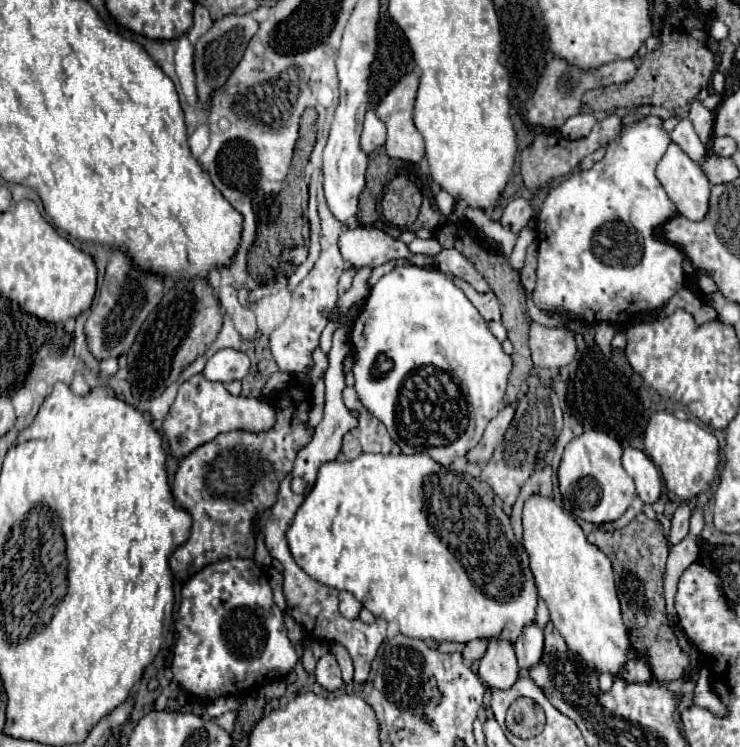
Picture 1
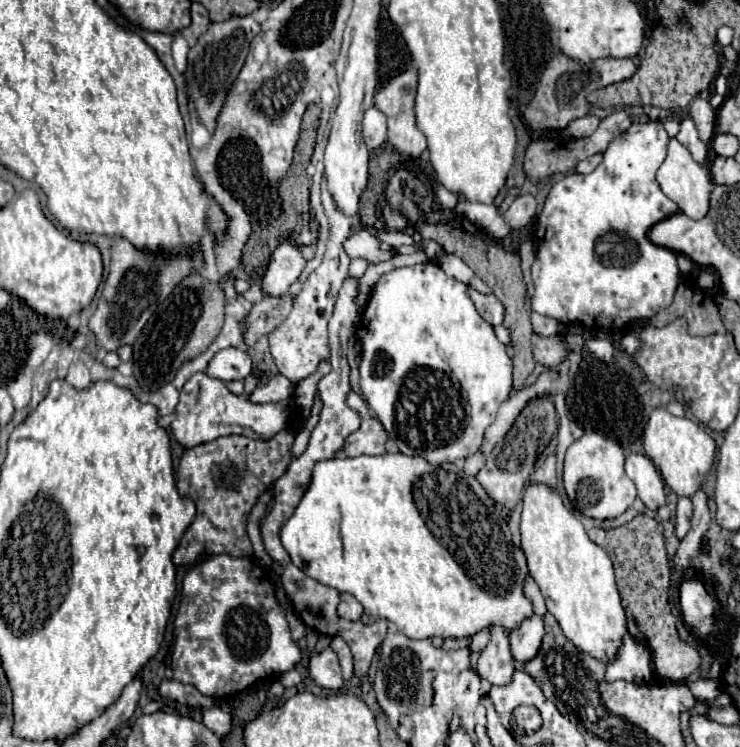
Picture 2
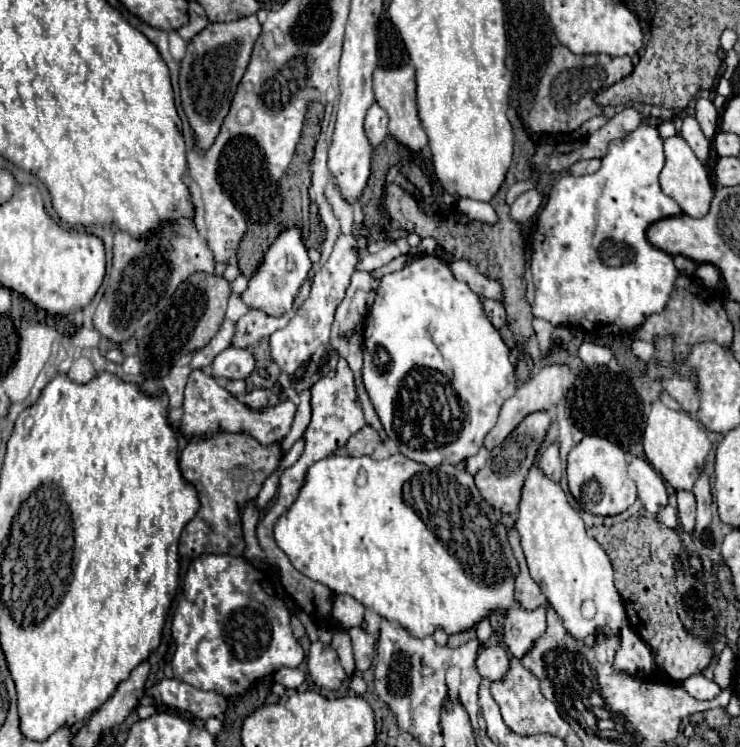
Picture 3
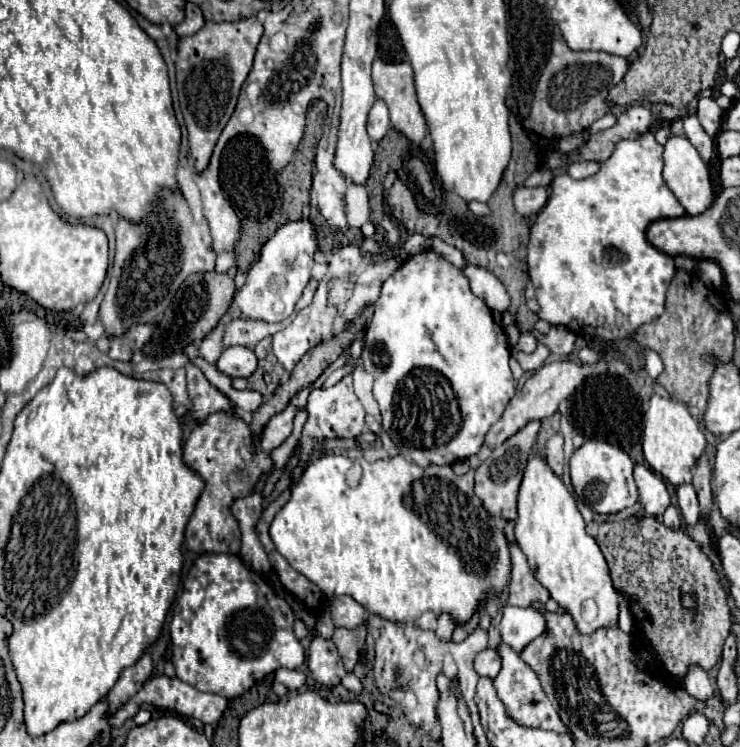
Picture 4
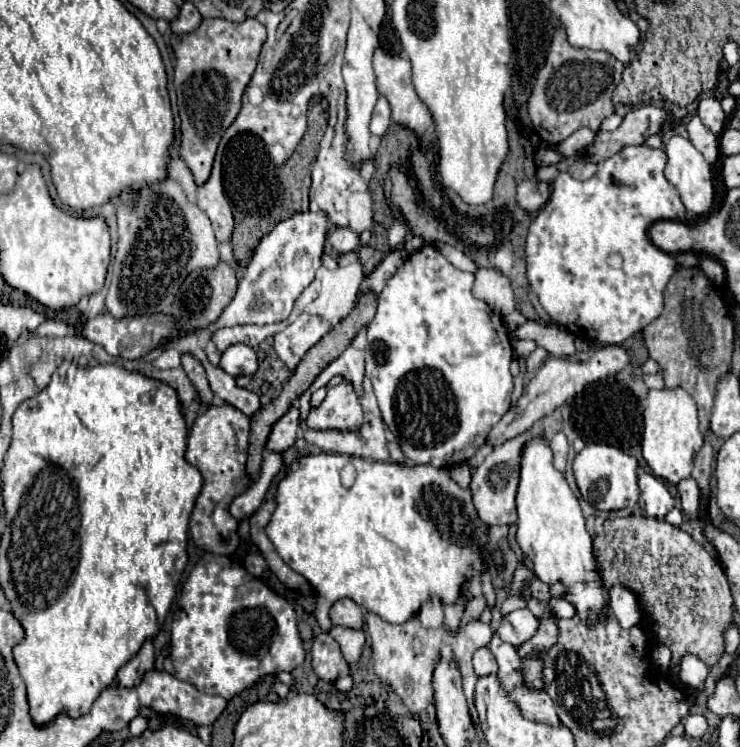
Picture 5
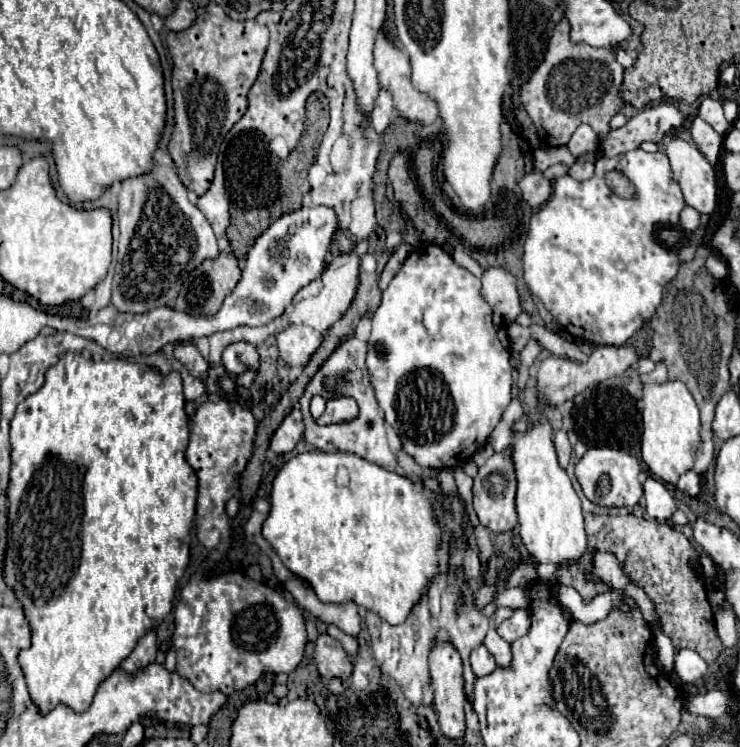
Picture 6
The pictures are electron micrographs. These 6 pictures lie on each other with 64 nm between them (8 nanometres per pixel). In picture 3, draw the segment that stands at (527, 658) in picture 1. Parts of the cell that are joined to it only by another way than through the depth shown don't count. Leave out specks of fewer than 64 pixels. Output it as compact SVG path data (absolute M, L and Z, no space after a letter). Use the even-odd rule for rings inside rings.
M550 604L538 606L536 610L510 608L504 614L504 644L510 654L522 658L534 644L534 640L546 630L546 610Z

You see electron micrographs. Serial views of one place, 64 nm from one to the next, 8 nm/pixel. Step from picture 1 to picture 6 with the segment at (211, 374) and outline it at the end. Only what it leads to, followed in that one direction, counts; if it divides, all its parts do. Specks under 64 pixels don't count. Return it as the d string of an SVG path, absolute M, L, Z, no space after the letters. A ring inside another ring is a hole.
M234 342L224 350L222 364L230 374L238 376L244 370L256 370L260 364L260 356L258 356L256 346L248 342Z

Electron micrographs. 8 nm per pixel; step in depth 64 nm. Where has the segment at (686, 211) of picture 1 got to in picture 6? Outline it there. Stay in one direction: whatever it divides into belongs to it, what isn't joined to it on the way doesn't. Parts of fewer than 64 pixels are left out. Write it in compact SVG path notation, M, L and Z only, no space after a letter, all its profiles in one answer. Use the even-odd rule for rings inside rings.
M674 138L666 146L666 156L670 158L672 172L678 178L686 204L696 208L700 214L714 214L716 174L704 154L694 144Z

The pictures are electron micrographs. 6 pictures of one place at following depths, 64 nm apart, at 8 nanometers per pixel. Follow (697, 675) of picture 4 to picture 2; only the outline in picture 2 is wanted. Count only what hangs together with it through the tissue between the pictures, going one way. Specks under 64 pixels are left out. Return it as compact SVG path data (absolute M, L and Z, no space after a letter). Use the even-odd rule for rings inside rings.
M696 678L696 680L688 682L688 688L690 688L690 692L694 694L694 698L696 698L698 702L712 700L712 698L716 698L716 696L722 692L718 682L714 682L714 680L704 680L704 678Z

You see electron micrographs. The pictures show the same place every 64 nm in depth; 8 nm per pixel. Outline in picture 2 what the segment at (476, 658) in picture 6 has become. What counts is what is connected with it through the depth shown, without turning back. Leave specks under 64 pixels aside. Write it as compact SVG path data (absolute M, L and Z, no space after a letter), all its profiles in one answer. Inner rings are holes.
M501 626L490 628L490 644L480 652L478 674L490 684L508 684L514 672L514 658L510 654L508 636Z

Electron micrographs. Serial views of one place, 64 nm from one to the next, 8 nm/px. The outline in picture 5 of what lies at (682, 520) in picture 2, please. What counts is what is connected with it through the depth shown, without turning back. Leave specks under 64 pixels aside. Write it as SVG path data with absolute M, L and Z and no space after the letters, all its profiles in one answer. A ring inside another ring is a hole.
M692 476L680 480L678 490L680 490L680 498L682 498L682 510L690 518L696 518L698 516L698 502L700 502L700 488L698 488L696 480Z

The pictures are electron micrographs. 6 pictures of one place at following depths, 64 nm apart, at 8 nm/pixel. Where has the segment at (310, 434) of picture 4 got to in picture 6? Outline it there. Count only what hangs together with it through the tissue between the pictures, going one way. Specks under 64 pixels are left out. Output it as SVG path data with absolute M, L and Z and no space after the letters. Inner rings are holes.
M336 398L336 400L328 400L326 404L326 412L322 414L322 418L318 418L318 424L336 424L336 422L344 422L350 420L358 414L358 406L352 398Z

